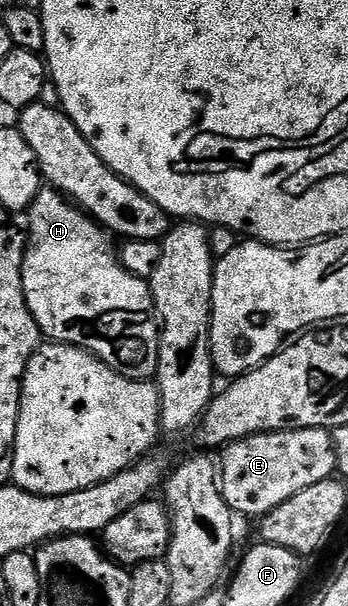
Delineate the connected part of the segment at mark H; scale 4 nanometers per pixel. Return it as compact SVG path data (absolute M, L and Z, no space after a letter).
M49 186L43 187L42 191L39 192L32 206L28 209L29 216L28 247L25 261L22 263L22 289L26 294L26 301L28 302L30 313L36 318L43 337L50 342L72 344L76 348L84 348L87 352L98 357L98 359L103 360L112 370L116 370L133 380L153 381L158 375L160 346L162 345L162 326L158 309L154 306L154 295L152 294L149 283L139 278L135 272L131 272L120 259L119 249L118 252L114 249L114 243L116 243L115 237L107 232L101 224L97 224L90 216L90 213L82 211L77 204L67 200L61 192Z

